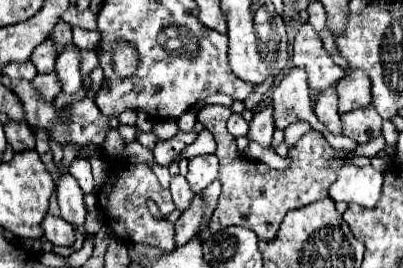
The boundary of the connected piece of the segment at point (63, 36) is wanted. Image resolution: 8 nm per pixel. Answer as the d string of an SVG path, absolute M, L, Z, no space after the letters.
M57 21L57 27L53 27L53 33L49 33L49 37L55 43L55 53L59 55L61 49L67 49L71 43L71 25L65 21Z

